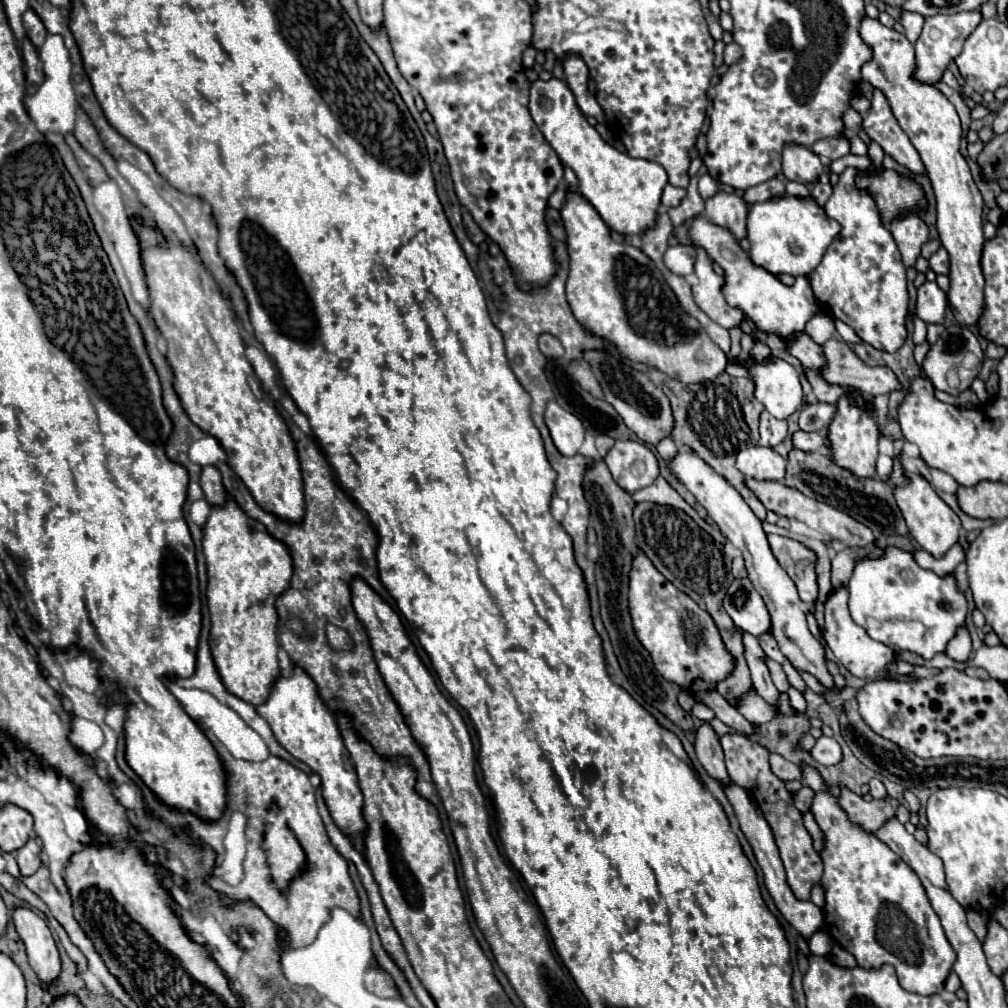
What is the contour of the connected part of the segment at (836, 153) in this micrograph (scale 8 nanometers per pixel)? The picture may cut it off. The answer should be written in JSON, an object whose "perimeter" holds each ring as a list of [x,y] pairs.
{"perimeter":[[[825,137],[825,139],[817,141],[811,149],[819,157],[827,157],[833,161],[833,159],[839,159],[849,153],[849,139],[847,137]]]}

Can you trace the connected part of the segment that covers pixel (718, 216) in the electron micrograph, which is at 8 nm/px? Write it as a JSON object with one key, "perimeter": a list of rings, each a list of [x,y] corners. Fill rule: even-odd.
{"perimeter":[[[719,191],[717,195],[713,195],[711,199],[705,201],[705,217],[711,223],[731,231],[731,235],[737,241],[745,239],[745,235],[747,235],[747,227],[745,227],[747,205],[743,203],[743,199],[739,195]]]}

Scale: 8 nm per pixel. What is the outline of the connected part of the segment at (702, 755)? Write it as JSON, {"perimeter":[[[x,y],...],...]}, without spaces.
{"perimeter":[[[703,723],[695,731],[695,753],[711,777],[715,777],[719,783],[729,781],[729,775],[723,763],[723,749],[719,743],[719,735],[709,723]]]}

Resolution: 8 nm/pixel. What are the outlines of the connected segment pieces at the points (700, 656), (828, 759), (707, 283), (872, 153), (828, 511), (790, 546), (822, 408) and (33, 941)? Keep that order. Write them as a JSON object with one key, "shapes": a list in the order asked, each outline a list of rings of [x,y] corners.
{"shapes":[[[[639,553],[633,561],[631,577],[629,577],[629,611],[633,617],[633,629],[643,643],[643,647],[651,653],[651,659],[655,663],[655,669],[673,683],[679,683],[685,687],[687,693],[697,693],[697,691],[709,691],[715,689],[717,681],[727,677],[733,669],[733,657],[725,649],[721,635],[709,617],[707,611],[703,611],[691,597],[681,593],[673,583],[669,583],[655,567],[653,563]]],[[[821,735],[817,739],[815,747],[811,749],[811,755],[813,755],[815,761],[819,761],[823,765],[837,765],[843,759],[839,743],[833,737],[825,737],[825,735]]],[[[697,247],[695,275],[699,279],[693,285],[695,303],[721,327],[725,327],[725,329],[739,327],[741,321],[745,319],[745,313],[741,313],[741,309],[733,309],[725,301],[725,297],[721,297],[721,285],[725,285],[725,279],[713,271],[711,261],[709,261],[705,249],[701,249],[701,247]]],[[[872,141],[868,146],[867,155],[871,159],[873,166],[876,168],[877,172],[882,172],[884,170],[882,161],[884,159],[885,153],[883,149],[881,149],[880,145]]],[[[745,479],[747,487],[755,491],[755,495],[761,499],[761,503],[775,511],[777,515],[785,515],[789,519],[799,519],[803,523],[807,523],[811,529],[817,529],[821,533],[829,533],[833,539],[843,541],[845,545],[853,545],[853,547],[865,547],[869,543],[875,541],[873,533],[869,527],[861,525],[859,521],[855,521],[853,517],[849,517],[847,513],[841,513],[839,509],[833,509],[831,505],[825,505],[821,501],[813,501],[811,497],[805,497],[803,493],[797,493],[797,489],[789,489],[785,483],[777,483],[777,481],[753,481],[753,479]]],[[[769,535],[769,545],[773,549],[775,559],[779,565],[787,571],[787,575],[793,579],[801,601],[805,603],[815,603],[819,595],[819,585],[817,585],[817,553],[805,547],[803,543],[791,539],[791,537],[781,537],[781,535]]],[[[811,403],[801,409],[799,415],[799,429],[801,431],[823,431],[835,415],[835,407],[829,403]]],[[[15,907],[11,919],[21,941],[25,943],[29,965],[33,967],[41,983],[47,985],[61,971],[59,951],[55,947],[55,939],[47,923],[37,913],[33,913],[29,907]]]]}

